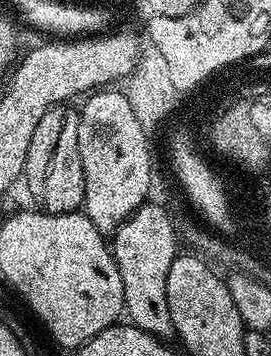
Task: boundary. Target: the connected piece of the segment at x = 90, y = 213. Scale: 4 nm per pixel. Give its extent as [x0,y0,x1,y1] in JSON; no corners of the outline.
[78,90,153,234]

